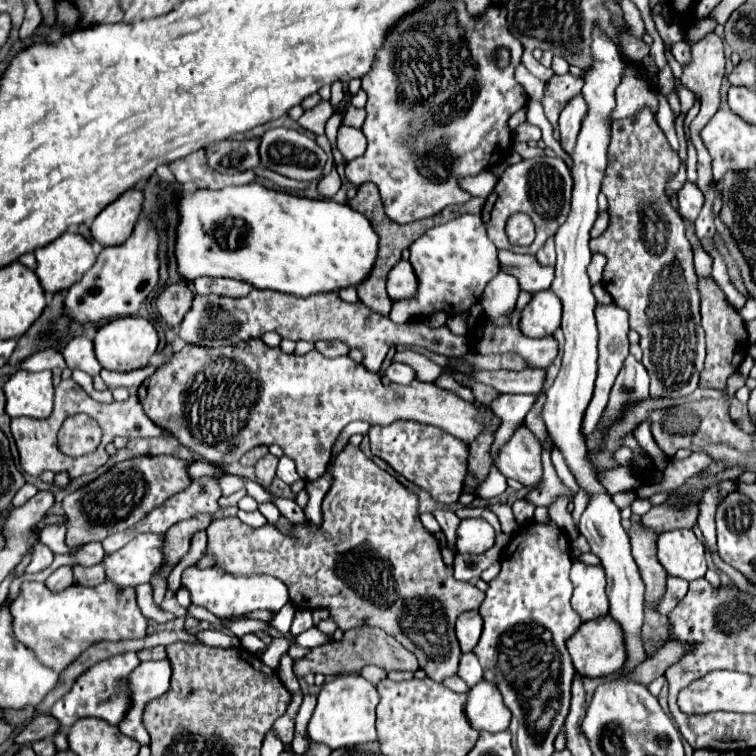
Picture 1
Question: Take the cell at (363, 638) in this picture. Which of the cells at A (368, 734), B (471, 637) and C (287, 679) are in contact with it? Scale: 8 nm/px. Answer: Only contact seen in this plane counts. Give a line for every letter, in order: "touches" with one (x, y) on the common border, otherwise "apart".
A: touches (343, 673)
B: apart
C: touches (293, 670)

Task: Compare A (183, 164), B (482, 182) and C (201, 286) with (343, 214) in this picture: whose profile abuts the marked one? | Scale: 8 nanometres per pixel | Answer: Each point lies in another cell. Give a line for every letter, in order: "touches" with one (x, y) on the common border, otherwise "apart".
A: touches (218, 189)
B: apart
C: touches (223, 277)

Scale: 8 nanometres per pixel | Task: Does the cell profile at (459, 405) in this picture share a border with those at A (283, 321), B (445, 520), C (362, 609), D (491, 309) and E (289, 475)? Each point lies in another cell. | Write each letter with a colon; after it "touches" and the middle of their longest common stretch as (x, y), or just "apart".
A: touches (223, 344)
B: apart
C: touches (329, 462)
D: apart
E: touches (295, 464)

